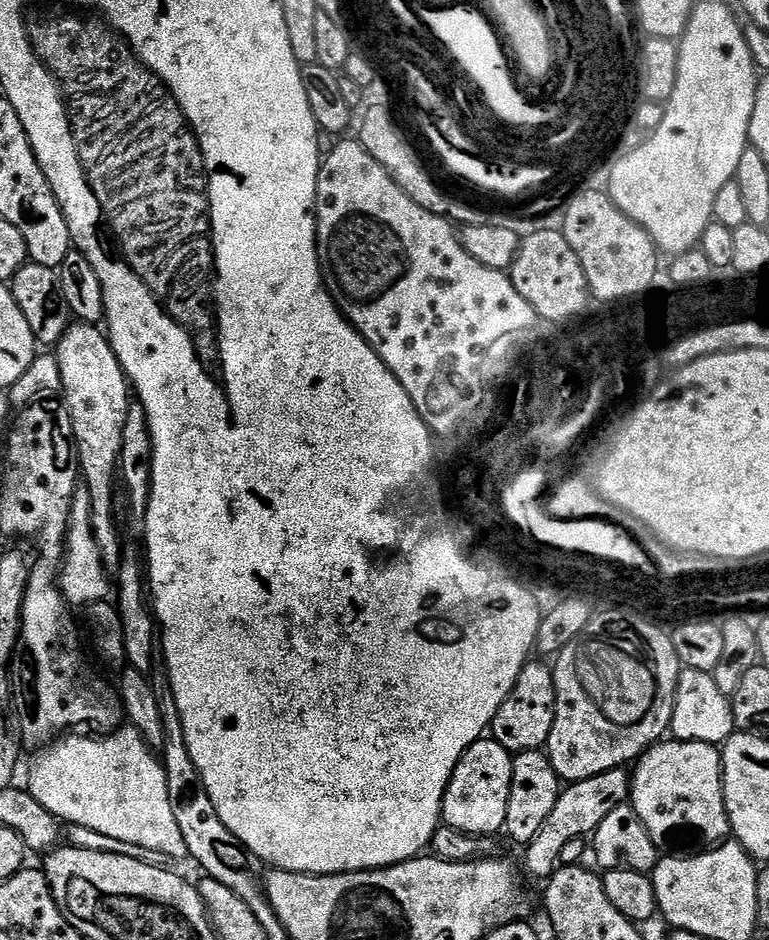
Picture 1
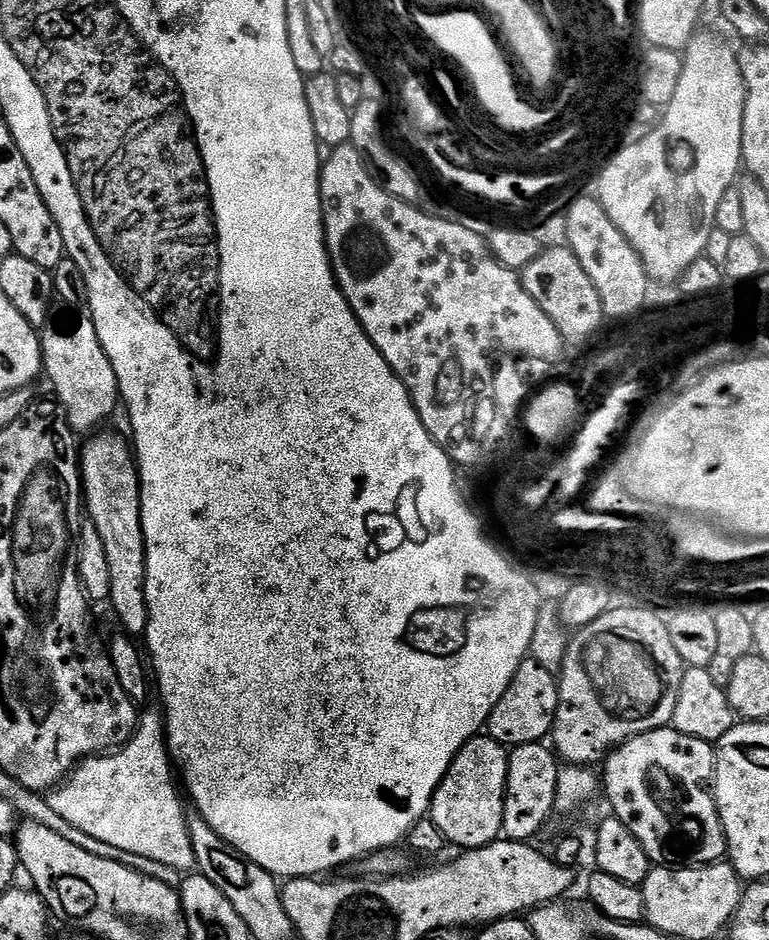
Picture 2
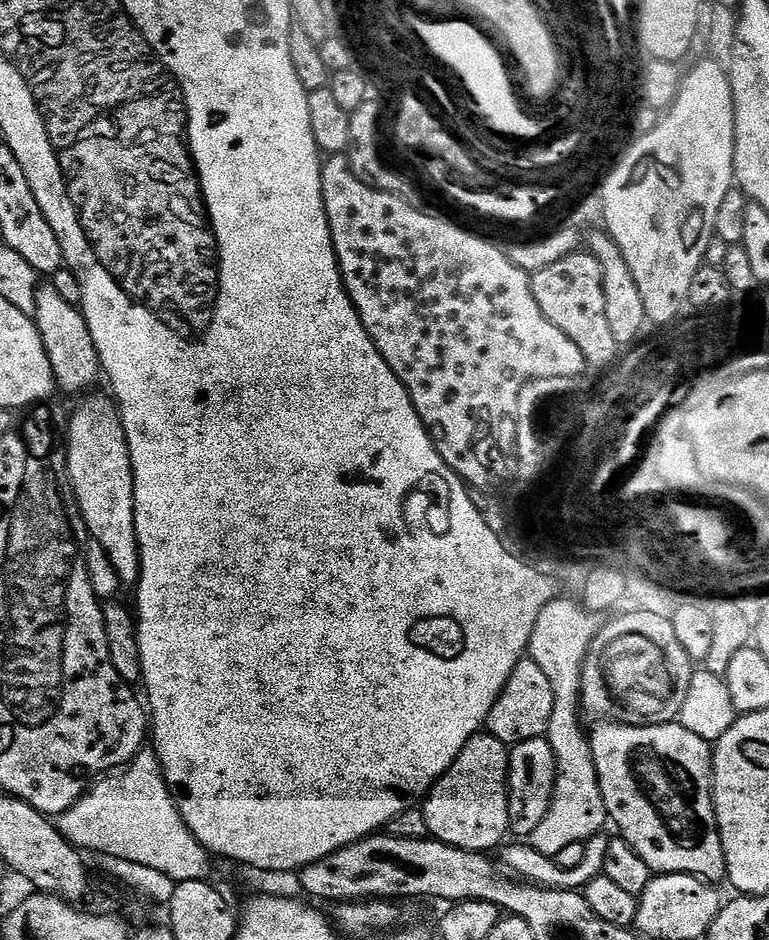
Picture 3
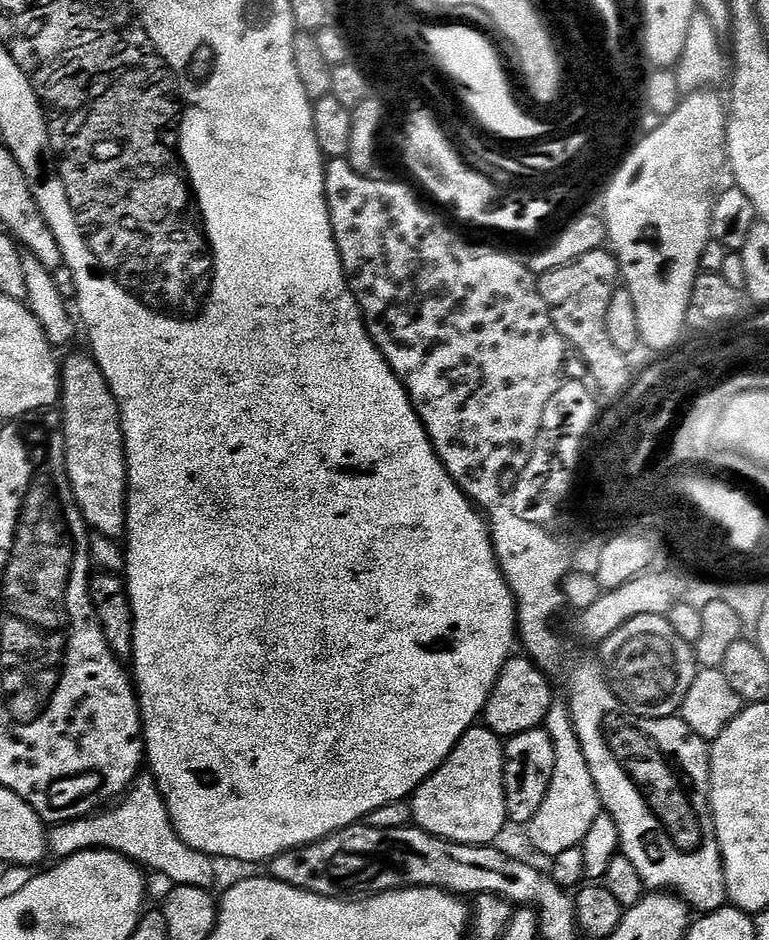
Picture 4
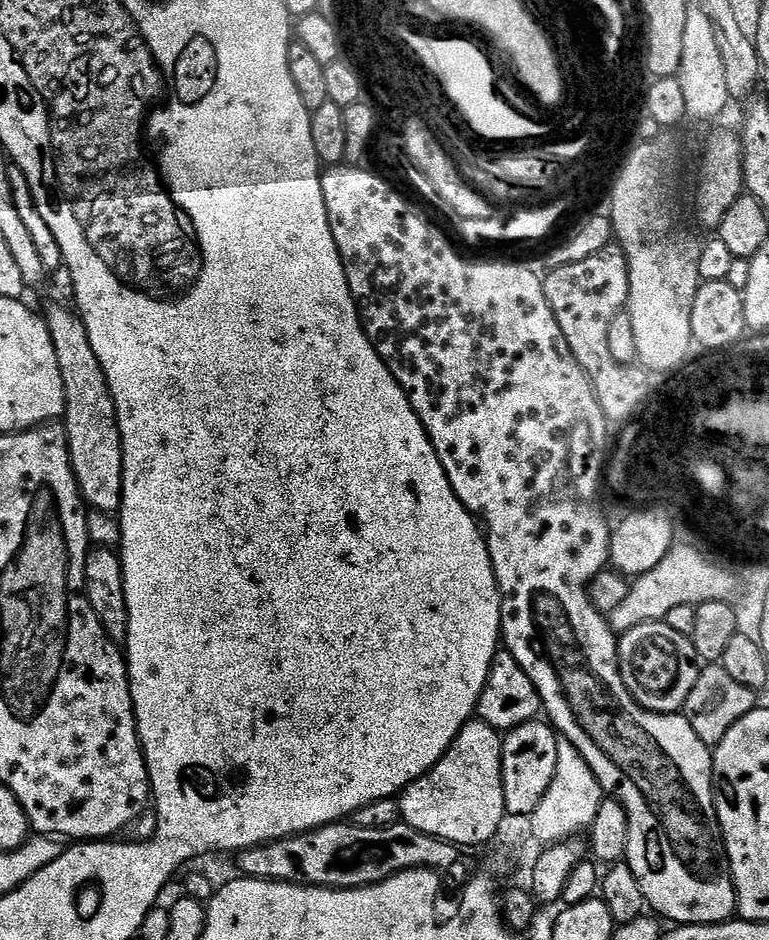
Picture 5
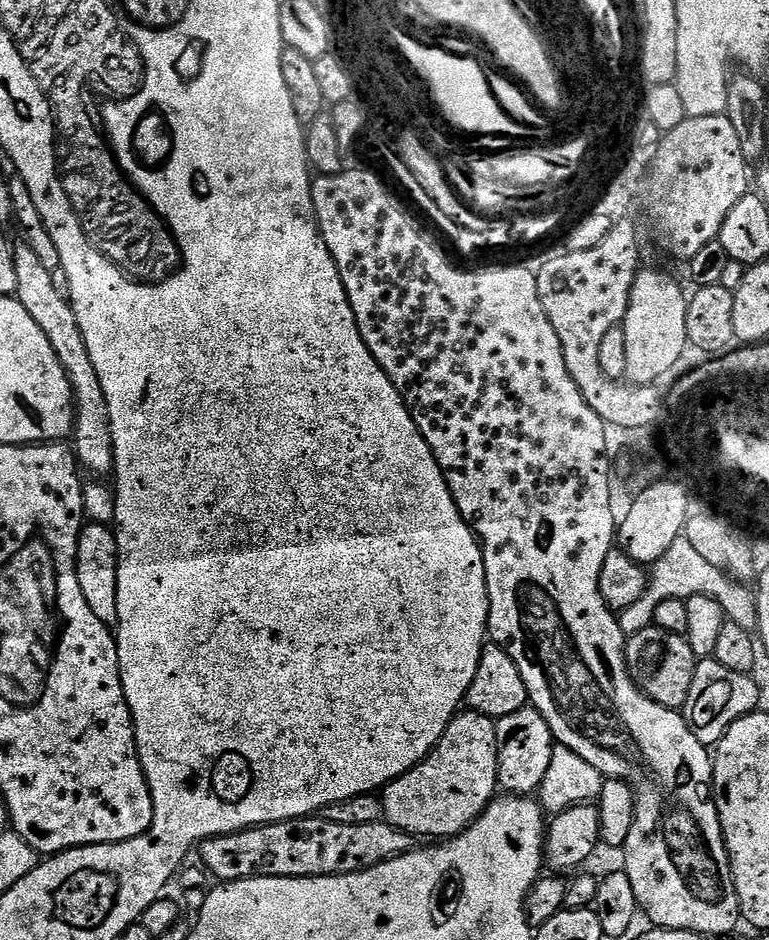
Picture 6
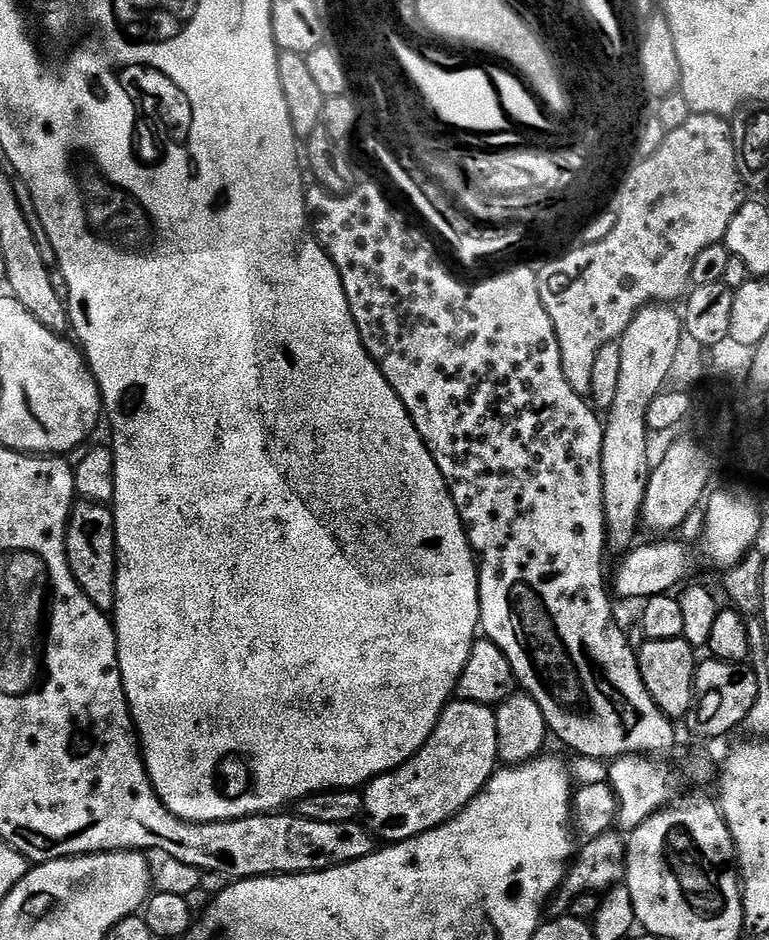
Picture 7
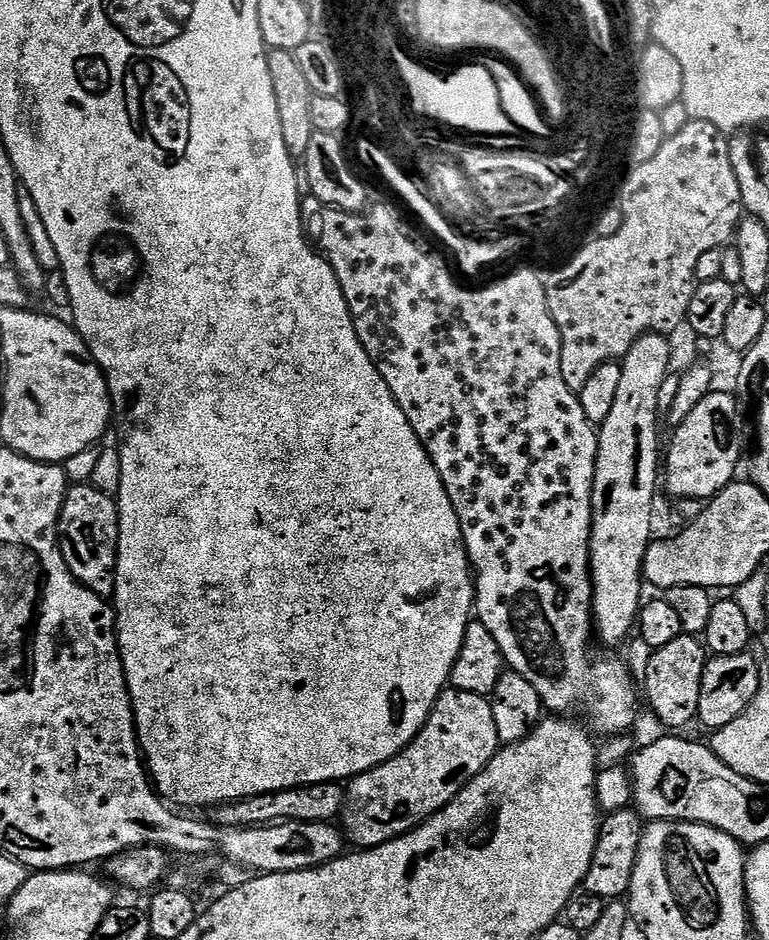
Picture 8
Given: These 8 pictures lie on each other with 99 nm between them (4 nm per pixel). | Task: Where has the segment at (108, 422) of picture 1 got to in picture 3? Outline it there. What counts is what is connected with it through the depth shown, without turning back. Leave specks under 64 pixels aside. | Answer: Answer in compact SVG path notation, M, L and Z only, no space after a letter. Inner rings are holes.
M44 282L36 289L32 319L35 320L36 329L42 338L46 358L50 358L55 387L64 392L87 393L91 389L88 387L96 379L101 379L102 369L98 350L94 346L94 338L90 338L90 326L83 311L77 305L65 302L59 296L58 290L54 290L52 283Z

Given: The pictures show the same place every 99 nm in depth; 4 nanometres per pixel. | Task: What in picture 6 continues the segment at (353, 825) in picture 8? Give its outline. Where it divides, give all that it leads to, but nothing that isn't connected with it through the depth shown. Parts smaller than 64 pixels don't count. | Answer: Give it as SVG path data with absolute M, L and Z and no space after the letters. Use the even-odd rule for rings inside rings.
M471 710L461 711L446 726L440 741L432 753L406 774L391 780L382 790L383 819L398 830L408 832L413 838L451 838L465 832L492 803L498 792L498 746L496 745L496 721Z

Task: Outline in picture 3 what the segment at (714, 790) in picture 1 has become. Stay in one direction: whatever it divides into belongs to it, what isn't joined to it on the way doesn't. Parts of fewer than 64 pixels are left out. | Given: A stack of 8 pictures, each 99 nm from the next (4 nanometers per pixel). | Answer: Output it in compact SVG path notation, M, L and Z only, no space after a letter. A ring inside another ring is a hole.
M600 722L591 730L590 739L594 766L605 800L607 819L620 827L619 835L650 866L653 873L681 872L699 876L709 882L723 881L726 858L722 838L716 825L716 807L712 805L713 745L690 734L679 722L670 724L630 724Z

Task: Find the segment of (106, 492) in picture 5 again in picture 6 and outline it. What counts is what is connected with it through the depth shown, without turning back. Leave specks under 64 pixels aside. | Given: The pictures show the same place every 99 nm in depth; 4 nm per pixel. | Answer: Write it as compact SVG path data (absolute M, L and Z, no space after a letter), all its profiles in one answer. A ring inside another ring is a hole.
M20 242L12 249L14 275L17 279L16 300L38 322L38 330L46 334L46 342L54 346L54 354L58 354L58 362L62 362L62 370L66 370L66 378L72 387L72 398L76 402L76 422L71 439L76 440L74 451L79 467L85 473L96 478L108 478L116 467L114 458L114 442L112 441L112 423L110 410L106 406L106 394L102 394L102 381L94 370L94 362L90 358L90 350L86 350L86 338L82 338L82 330L78 326L78 318L74 314L69 297L58 294L54 286L52 272L46 270L42 258L34 254L34 250L26 242Z

